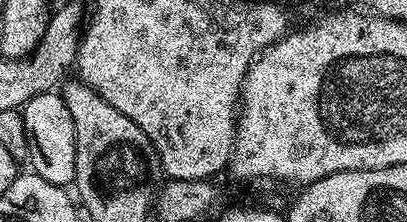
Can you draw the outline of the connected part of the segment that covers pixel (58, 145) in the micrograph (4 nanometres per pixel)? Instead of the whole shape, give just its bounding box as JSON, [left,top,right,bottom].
[21,90,76,188]

